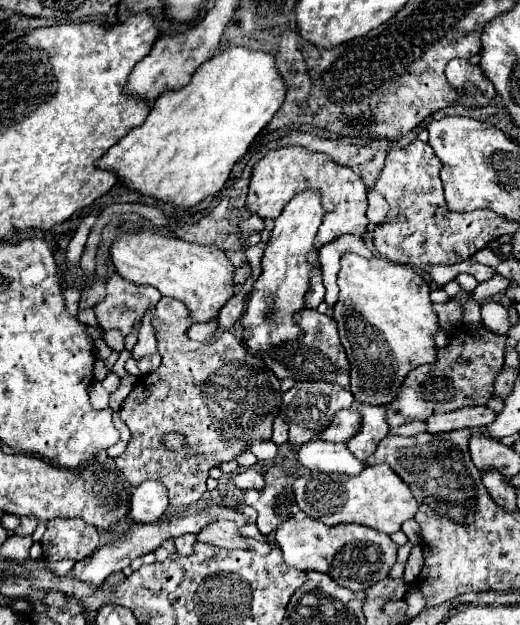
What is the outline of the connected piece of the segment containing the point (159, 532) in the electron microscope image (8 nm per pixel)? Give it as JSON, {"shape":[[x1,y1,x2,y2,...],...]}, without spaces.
{"shape":[[202,514,202,516,186,516,186,518,180,518,180,520,174,520,174,522,168,522,168,524,160,524,160,526,156,526,156,524,152,524,152,526,130,526,128,528,128,534,124,534,124,536,120,536,118,540,114,540,114,542,110,542,110,544,106,544,106,546,102,546,102,548,98,548,94,554,90,554,88,558,84,558,84,560,78,560,76,564,74,564,74,568,66,574,66,578,76,578,76,580,84,580,86,584,90,584,90,588,92,590,96,590,96,588,100,588,102,586,102,582,110,576,110,574,114,574,114,572,120,572,120,570,124,570,124,566,130,566,130,562,134,560,134,558,138,558,138,556,142,556,142,554,146,554,146,552,152,552,156,546,160,546,160,542,162,540,166,540,166,538,178,538,178,536,182,536,182,534,188,534,188,532,198,532,202,526,206,526,208,522,210,522,212,518,208,516,208,514]]}

